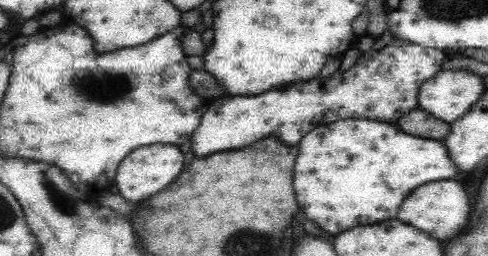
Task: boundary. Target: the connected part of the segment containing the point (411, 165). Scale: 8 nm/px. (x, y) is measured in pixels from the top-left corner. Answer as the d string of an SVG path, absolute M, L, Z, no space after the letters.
M341 119L329 125L319 125L301 139L299 155L295 163L293 187L301 211L311 221L315 221L321 229L325 229L331 235L337 235L357 225L373 225L385 219L393 219L403 199L413 191L413 187L425 185L429 181L453 179L455 173L457 173L455 165L451 163L447 149L443 147L443 141L419 139L415 135L407 135L397 125L389 125L373 119Z

